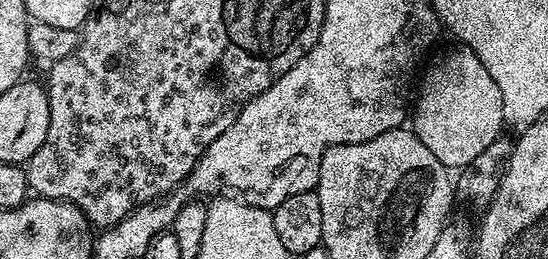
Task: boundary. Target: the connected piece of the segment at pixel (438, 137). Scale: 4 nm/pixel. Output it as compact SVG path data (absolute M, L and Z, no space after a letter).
M464 46L458 52L449 52L429 73L421 84L421 93L416 93L415 107L411 112L411 128L417 137L439 158L439 162L450 170L461 170L471 163L487 146L491 146L502 135L501 128L505 124L503 118L503 94L499 94L499 86L495 86L495 78L487 74L487 66L479 62L473 51Z

